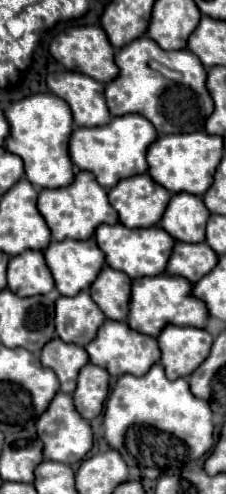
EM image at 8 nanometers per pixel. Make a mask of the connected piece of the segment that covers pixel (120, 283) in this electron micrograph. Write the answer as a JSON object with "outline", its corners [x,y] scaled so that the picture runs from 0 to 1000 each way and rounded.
{"outline":[[[456,540],[394,581],[403,605],[438,617],[456,638],[491,650],[553,650],[562,601],[580,593],[580,565],[518,545]]]}

